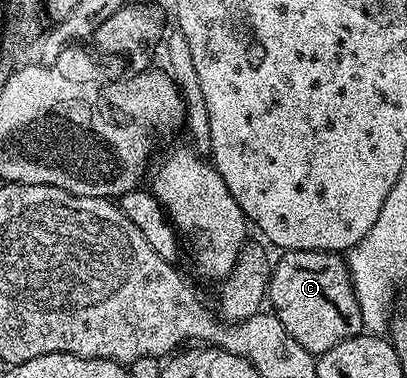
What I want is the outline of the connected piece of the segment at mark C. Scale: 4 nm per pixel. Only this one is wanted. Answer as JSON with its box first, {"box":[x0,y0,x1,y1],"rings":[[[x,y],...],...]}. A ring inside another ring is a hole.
{"box":[267,249,364,355],"rings":[[[293,249],[279,256],[271,266],[267,300],[270,305],[272,301],[271,308],[282,327],[313,355],[330,351],[330,347],[338,347],[338,343],[351,337],[359,337],[364,329],[362,311],[354,295],[347,260],[339,253]]]}

